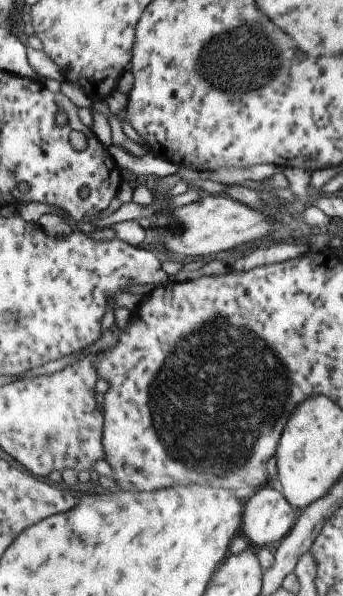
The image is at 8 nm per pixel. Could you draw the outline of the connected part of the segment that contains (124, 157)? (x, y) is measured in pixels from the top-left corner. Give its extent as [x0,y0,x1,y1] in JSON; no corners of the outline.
[107,145,180,180]

